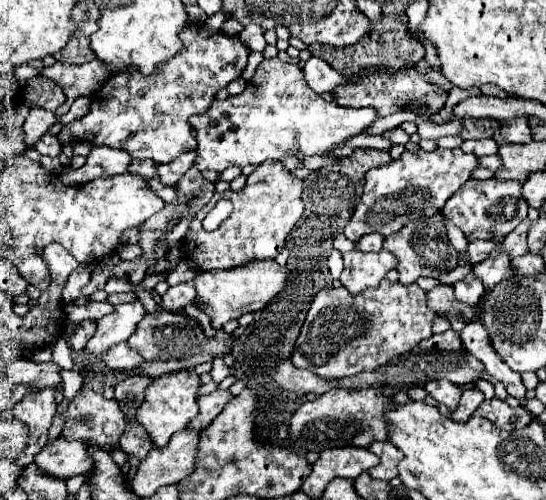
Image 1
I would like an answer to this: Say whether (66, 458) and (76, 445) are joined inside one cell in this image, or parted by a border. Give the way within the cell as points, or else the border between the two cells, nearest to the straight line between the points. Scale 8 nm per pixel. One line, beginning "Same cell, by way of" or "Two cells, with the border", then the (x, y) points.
Same cell, by way of (75, 454)

